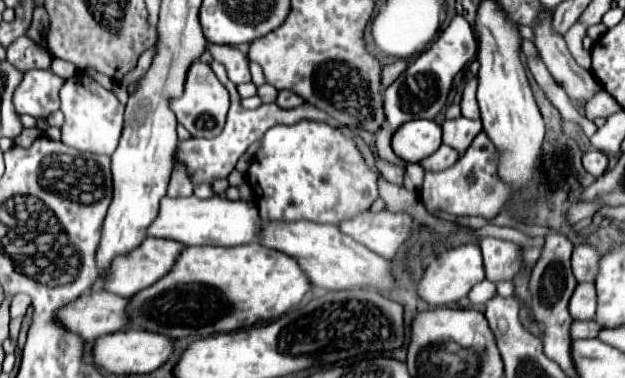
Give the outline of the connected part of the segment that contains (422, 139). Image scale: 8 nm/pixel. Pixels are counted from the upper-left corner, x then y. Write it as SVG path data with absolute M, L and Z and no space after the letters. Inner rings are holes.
M430 119L404 123L392 137L394 153L406 163L420 163L442 145L442 129Z

